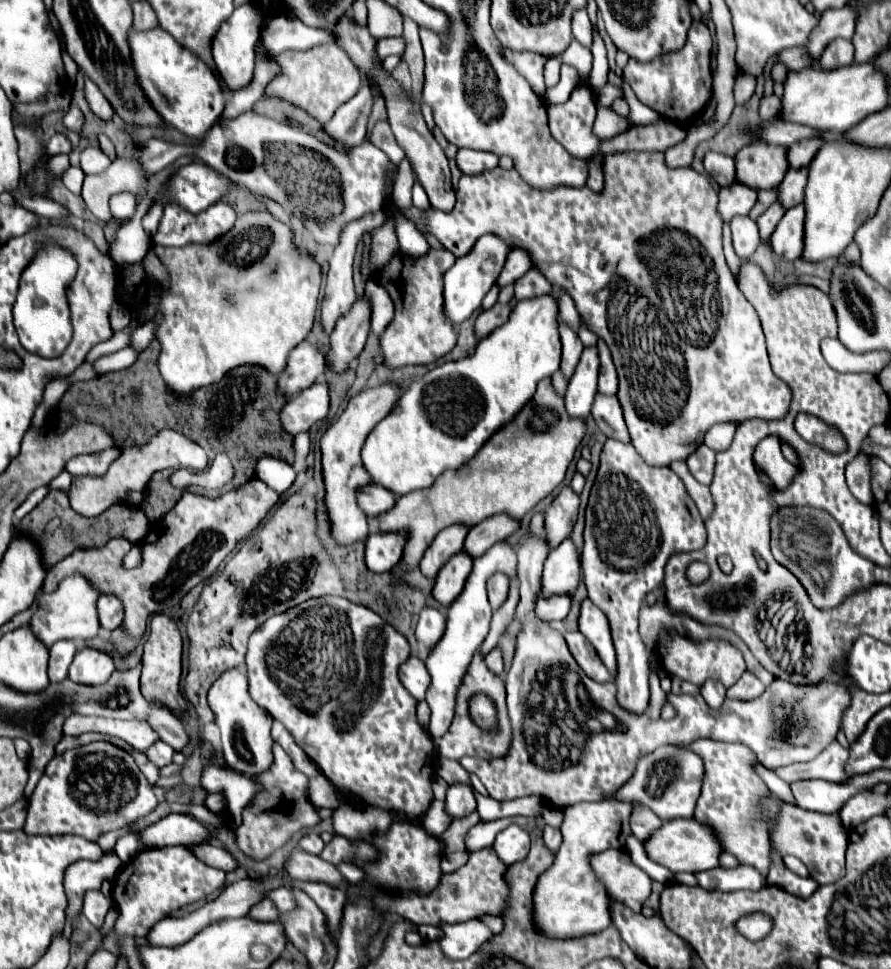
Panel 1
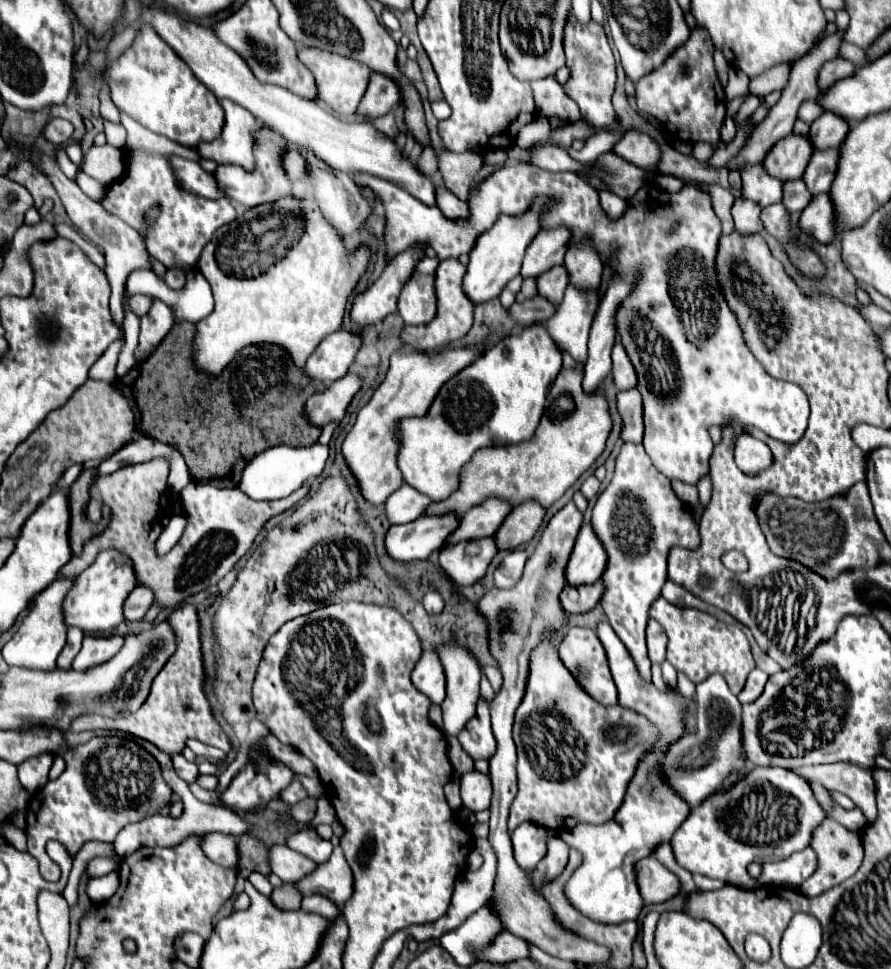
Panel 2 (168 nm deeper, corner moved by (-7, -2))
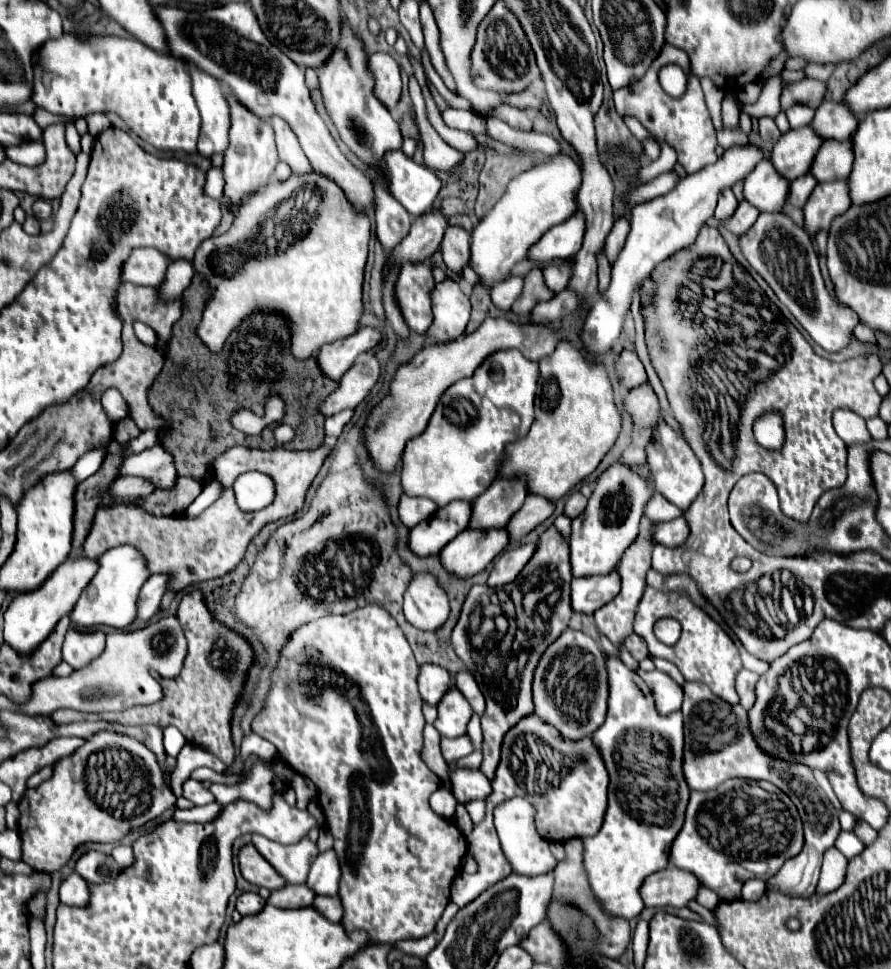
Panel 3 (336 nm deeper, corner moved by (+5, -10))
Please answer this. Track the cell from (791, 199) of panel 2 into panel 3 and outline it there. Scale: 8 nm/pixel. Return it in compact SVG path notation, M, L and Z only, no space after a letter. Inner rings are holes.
M803 174L801 178L795 178L791 182L791 194L789 194L789 202L795 206L803 206L807 202L807 198L811 196L813 188L817 186L817 178L813 174Z

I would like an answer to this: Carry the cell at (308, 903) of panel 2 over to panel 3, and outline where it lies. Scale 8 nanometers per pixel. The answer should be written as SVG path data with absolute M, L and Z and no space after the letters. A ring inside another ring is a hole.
M317 896L313 904L331 922L341 922L341 918L343 918L343 904L341 904L339 896Z

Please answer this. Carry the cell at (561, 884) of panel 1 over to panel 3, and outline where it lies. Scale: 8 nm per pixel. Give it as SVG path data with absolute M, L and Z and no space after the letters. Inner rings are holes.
M607 656L609 670L609 712L603 726L593 734L593 744L599 750L605 768L609 772L609 806L605 812L599 834L585 838L585 870L589 874L591 888L601 900L603 908L611 916L635 918L645 908L639 888L645 878L669 866L669 850L673 840L683 828L685 808L689 802L689 786L683 776L683 718L681 712L659 716L655 702L645 684L637 682L637 676L613 656Z

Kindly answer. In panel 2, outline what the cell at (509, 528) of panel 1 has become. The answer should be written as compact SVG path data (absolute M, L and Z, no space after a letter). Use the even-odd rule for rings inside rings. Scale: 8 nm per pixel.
M531 500L515 506L493 536L497 548L513 550L513 548L529 542L535 536L537 528L541 526L543 514L545 514L545 508Z

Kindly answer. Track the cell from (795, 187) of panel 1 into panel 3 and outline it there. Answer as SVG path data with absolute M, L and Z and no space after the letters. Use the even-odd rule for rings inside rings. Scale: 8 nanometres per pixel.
M825 140L813 160L813 174L819 182L831 182L833 178L847 178L853 168L853 142L849 140Z

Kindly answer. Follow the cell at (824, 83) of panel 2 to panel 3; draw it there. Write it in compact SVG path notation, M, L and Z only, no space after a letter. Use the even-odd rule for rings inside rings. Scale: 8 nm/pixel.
M805 78L801 82L783 86L781 110L787 112L795 104L803 104L803 106L817 110L817 106L823 102L823 96L825 96L825 84L819 80L807 80Z

